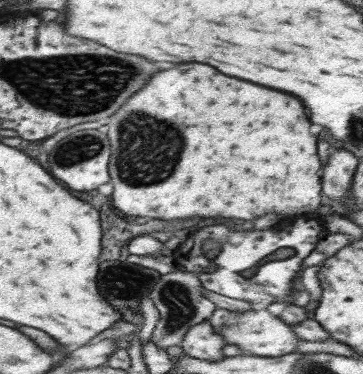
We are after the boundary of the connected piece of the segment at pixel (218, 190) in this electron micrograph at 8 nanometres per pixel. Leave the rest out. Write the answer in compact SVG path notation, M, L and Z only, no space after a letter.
M177 63L171 69L161 69L149 77L149 81L133 93L121 109L117 109L107 123L107 133L111 143L109 157L109 188L112 205L126 216L153 219L189 219L189 217L225 217L225 219L255 219L259 215L275 213L275 215L301 215L319 207L322 193L319 187L317 169L321 161L315 153L315 137L309 133L309 121L303 113L301 101L293 95L285 95L281 91L265 89L255 83L247 83L241 79L233 79L221 75L213 67L203 63Z

